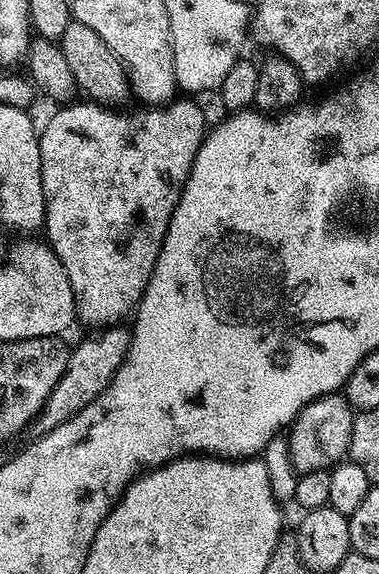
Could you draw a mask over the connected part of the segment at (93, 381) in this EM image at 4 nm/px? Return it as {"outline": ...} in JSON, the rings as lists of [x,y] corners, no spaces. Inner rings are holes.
{"outline":[[[108,327],[96,332],[95,337],[83,341],[79,346],[72,348],[67,354],[67,366],[49,399],[43,404],[39,416],[31,422],[29,429],[32,434],[42,435],[53,431],[61,423],[68,421],[81,407],[93,401],[111,381],[116,370],[123,361],[124,354],[131,342],[131,334],[123,327]]]}

